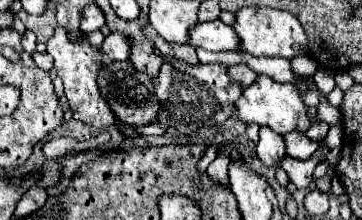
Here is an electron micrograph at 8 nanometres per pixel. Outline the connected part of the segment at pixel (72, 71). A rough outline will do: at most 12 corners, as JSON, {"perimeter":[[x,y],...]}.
{"perimeter":[[47,41],[73,119],[95,129],[117,123],[95,83],[99,49]]}

